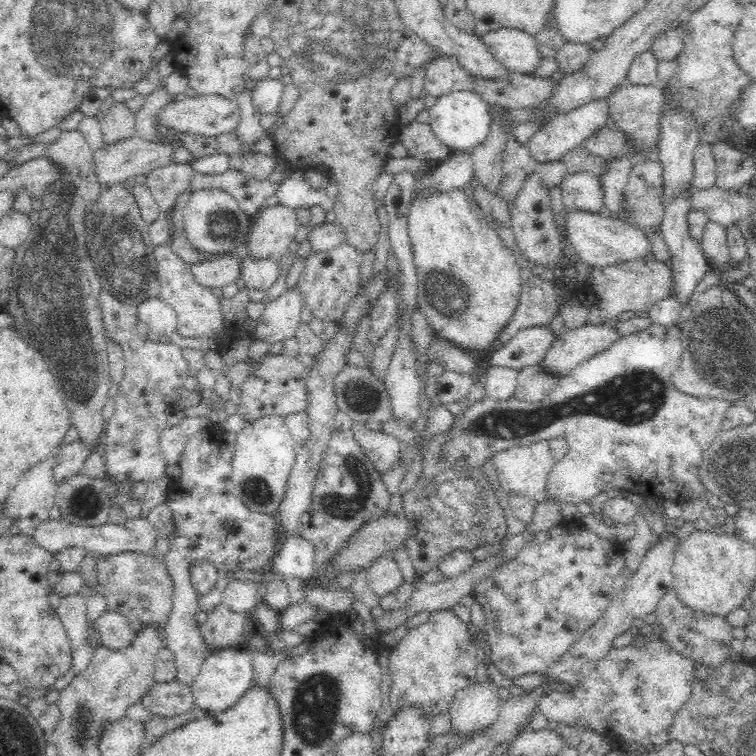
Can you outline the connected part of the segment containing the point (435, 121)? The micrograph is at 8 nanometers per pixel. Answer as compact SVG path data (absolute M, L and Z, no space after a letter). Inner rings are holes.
M460 90L437 97L429 113L429 125L436 137L455 152L472 150L488 139L492 122L489 104L474 91Z

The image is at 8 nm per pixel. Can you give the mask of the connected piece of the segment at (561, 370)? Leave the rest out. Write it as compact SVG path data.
M584 323L566 329L552 341L540 365L561 378L574 370L579 362L606 350L621 335L618 329L606 323Z

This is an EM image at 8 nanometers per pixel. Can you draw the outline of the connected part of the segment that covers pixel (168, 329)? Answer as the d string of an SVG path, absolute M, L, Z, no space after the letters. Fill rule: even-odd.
M160 297L147 298L137 306L138 323L162 334L176 332L177 314Z

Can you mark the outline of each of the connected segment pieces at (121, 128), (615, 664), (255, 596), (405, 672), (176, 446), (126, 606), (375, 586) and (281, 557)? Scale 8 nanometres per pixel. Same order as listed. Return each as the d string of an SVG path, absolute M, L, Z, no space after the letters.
M114 101L109 109L99 115L99 119L106 144L138 136L135 112L126 105L126 101Z
M657 633L648 634L646 636L635 634L631 645L621 649L611 649L608 651L608 654L605 654L604 658L600 660L599 665L596 666L596 668L586 676L586 678L573 684L574 688L570 693L554 689L545 690L544 694L539 698L537 708L550 722L570 723L570 725L576 725L578 728L580 725L588 725L588 727L592 727L592 729L598 733L604 733L605 735L608 734L612 740L614 740L614 736L622 736L622 738L626 738L626 740L632 740L634 743L642 744L642 746L646 747L648 751L655 751L662 745L667 744L668 729L673 716L678 712L678 710L680 710L681 706L684 706L684 704L688 702L688 699L690 698L695 664L696 663L693 660L684 658L681 654L670 650Z
M236 579L224 590L222 601L233 612L249 615L260 603L258 584L251 580Z
M453 610L433 611L426 623L417 628L406 630L400 642L388 654L388 668L386 673L391 674L392 684L390 686L389 700L394 712L402 707L416 705L424 713L432 715L449 712L455 694L470 686L476 678L476 647L466 626Z
M186 417L164 430L160 436L159 445L166 464L179 464L186 442L196 432L200 432L206 423L207 421L201 417Z
M119 552L96 559L99 585L97 590L105 596L107 610L122 614L134 632L156 624L160 634L172 612L173 580L167 574L164 562L157 556L147 557L136 552Z
M382 555L372 561L367 568L367 581L378 597L392 592L403 583L402 573L391 555Z
M298 534L281 541L278 552L274 554L269 575L290 576L302 580L312 579L313 576L314 547L307 539Z

